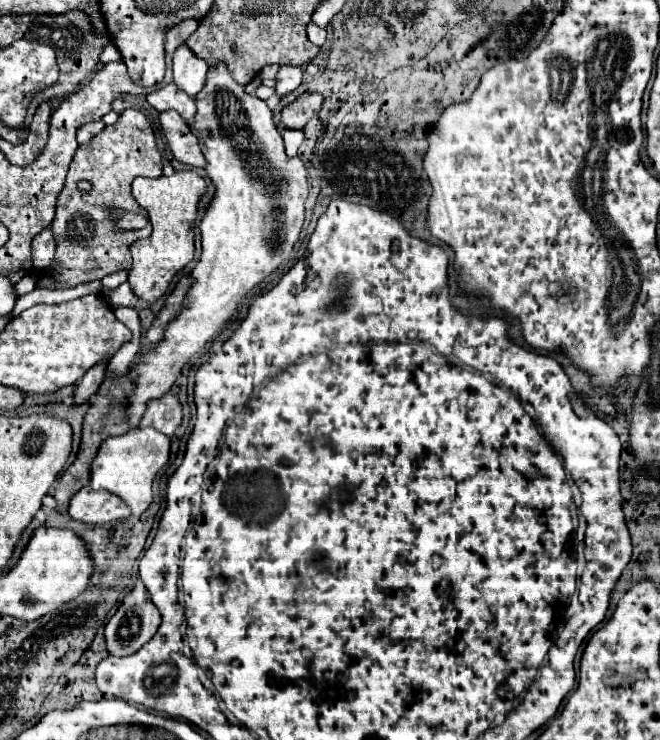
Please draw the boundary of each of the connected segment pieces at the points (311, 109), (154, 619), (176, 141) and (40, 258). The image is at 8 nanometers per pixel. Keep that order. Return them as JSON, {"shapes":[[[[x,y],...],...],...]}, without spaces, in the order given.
{"shapes":[[[[306,93],[282,109],[284,129],[302,129],[322,107],[322,95]]],[[[136,581],[120,603],[114,617],[106,623],[106,645],[112,655],[126,655],[140,649],[160,627],[162,615],[152,603],[148,589]]],[[[160,111],[160,127],[168,139],[172,155],[186,165],[204,167],[204,155],[196,137],[190,133],[186,121],[176,111]]],[[[44,229],[32,239],[32,261],[36,269],[44,269],[52,263],[52,257],[56,253],[56,241],[50,229]]]]}

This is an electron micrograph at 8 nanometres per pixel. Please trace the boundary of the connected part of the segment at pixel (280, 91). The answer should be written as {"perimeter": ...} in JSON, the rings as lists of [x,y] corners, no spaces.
{"perimeter":[[[282,65],[278,75],[276,75],[276,97],[284,97],[286,93],[292,93],[302,81],[302,69],[300,67],[290,67]]]}

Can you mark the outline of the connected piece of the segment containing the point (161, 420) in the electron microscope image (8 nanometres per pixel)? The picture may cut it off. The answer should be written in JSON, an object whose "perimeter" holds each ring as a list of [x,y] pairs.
{"perimeter":[[[166,393],[166,395],[160,397],[160,399],[148,401],[146,413],[144,413],[144,417],[140,419],[140,429],[154,427],[154,429],[158,429],[160,433],[172,437],[172,433],[176,431],[176,427],[180,425],[180,421],[182,421],[180,401],[178,401],[172,393]]]}

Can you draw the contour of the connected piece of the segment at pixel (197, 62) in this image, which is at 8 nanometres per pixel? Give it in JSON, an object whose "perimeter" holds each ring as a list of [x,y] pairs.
{"perimeter":[[[180,45],[174,53],[174,83],[186,91],[188,95],[196,95],[202,87],[204,87],[204,81],[206,81],[206,71],[208,71],[208,65],[206,61],[202,61],[200,57],[194,57],[194,51],[188,47],[188,45]]]}

